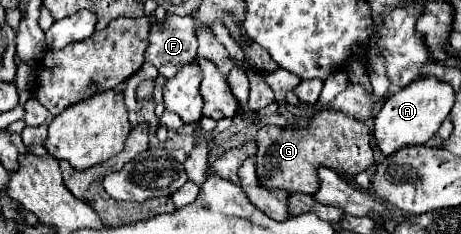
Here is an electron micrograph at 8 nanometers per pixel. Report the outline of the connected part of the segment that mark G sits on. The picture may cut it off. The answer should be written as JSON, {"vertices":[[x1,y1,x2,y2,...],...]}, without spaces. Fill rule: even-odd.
{"vertices":[[323,109,309,119,305,129,281,129,277,125,263,125,257,131,255,163,259,183,263,187,313,195,313,191,319,187,315,177,319,165,331,167,333,171,345,171,347,175,357,175,375,163,371,129,339,109]]}

